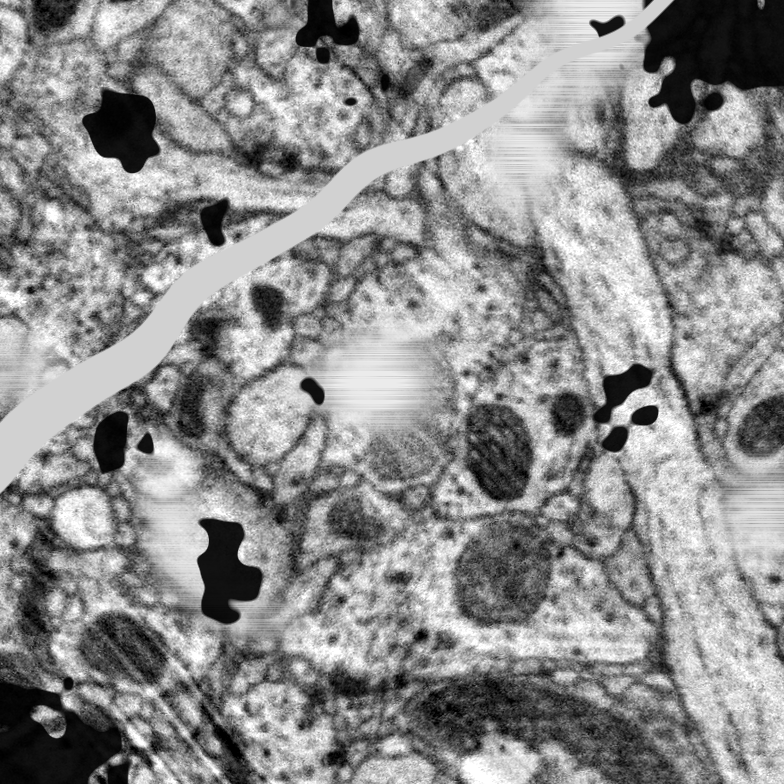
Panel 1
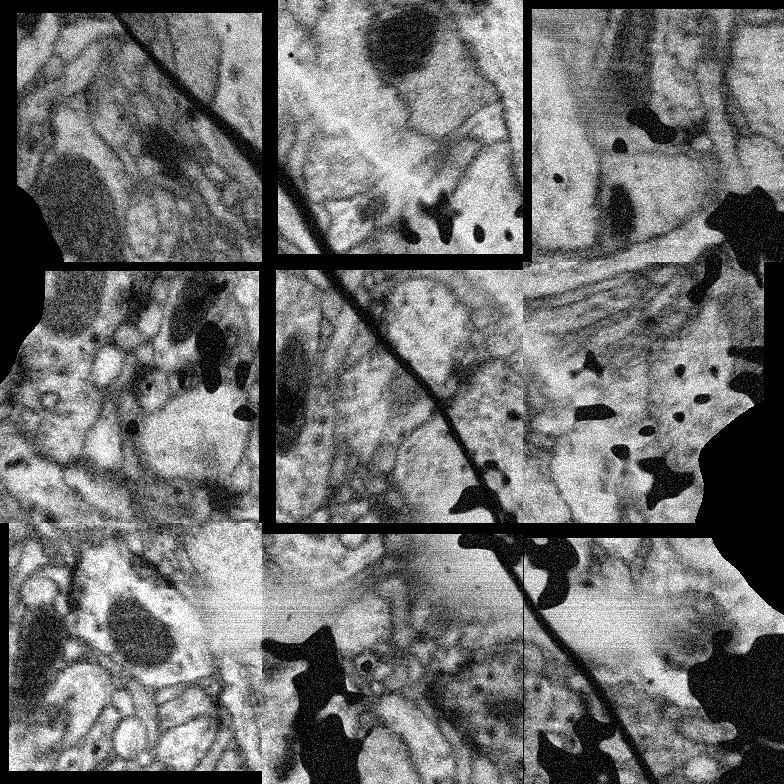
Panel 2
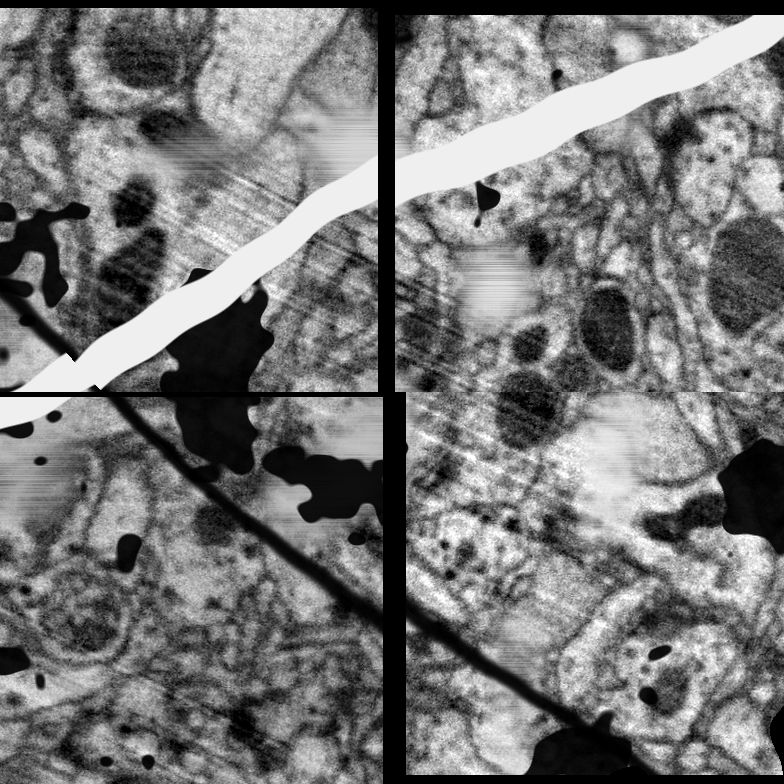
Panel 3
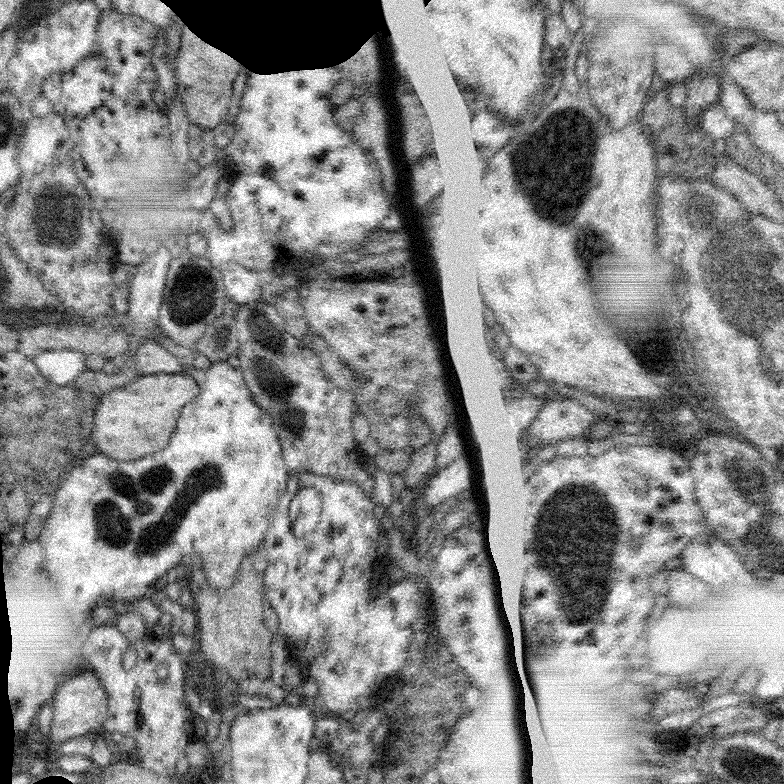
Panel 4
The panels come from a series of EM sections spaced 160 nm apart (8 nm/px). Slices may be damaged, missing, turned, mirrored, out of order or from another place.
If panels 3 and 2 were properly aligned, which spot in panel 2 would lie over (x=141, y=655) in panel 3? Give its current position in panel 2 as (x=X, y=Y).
(x=641, y=675)

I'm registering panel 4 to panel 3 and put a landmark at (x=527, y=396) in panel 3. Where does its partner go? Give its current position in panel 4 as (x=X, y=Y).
(x=275, y=382)

